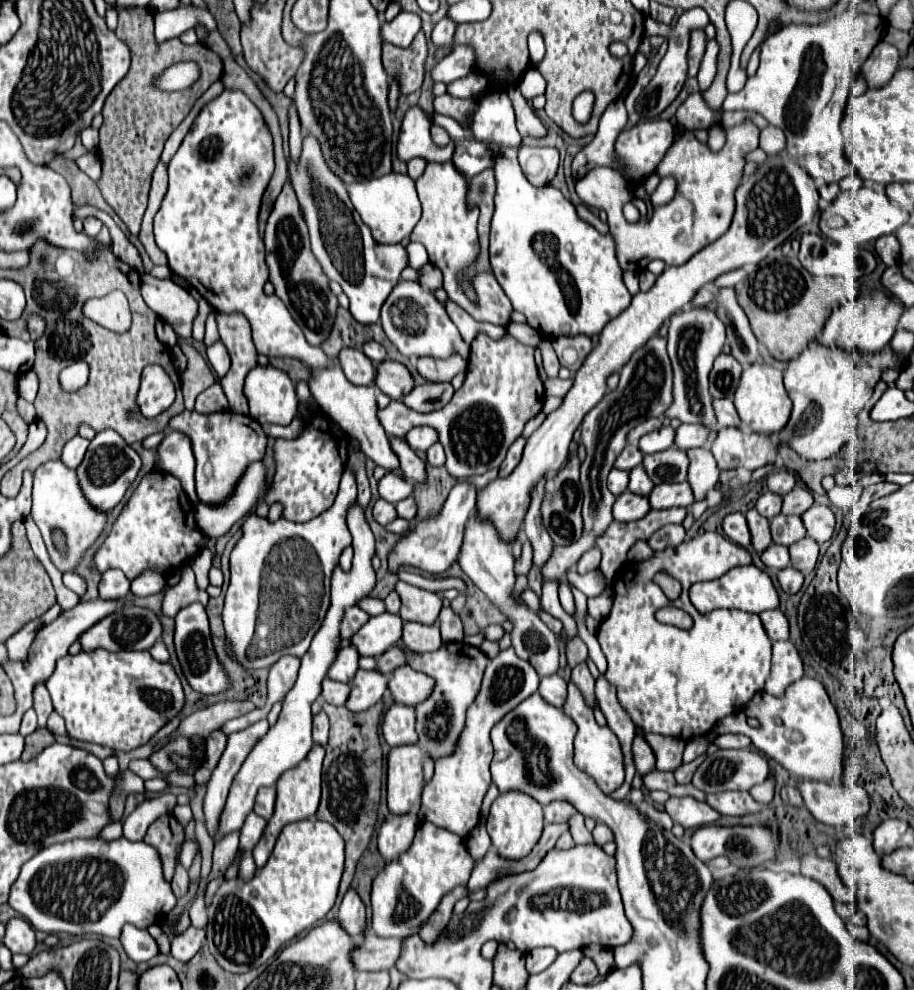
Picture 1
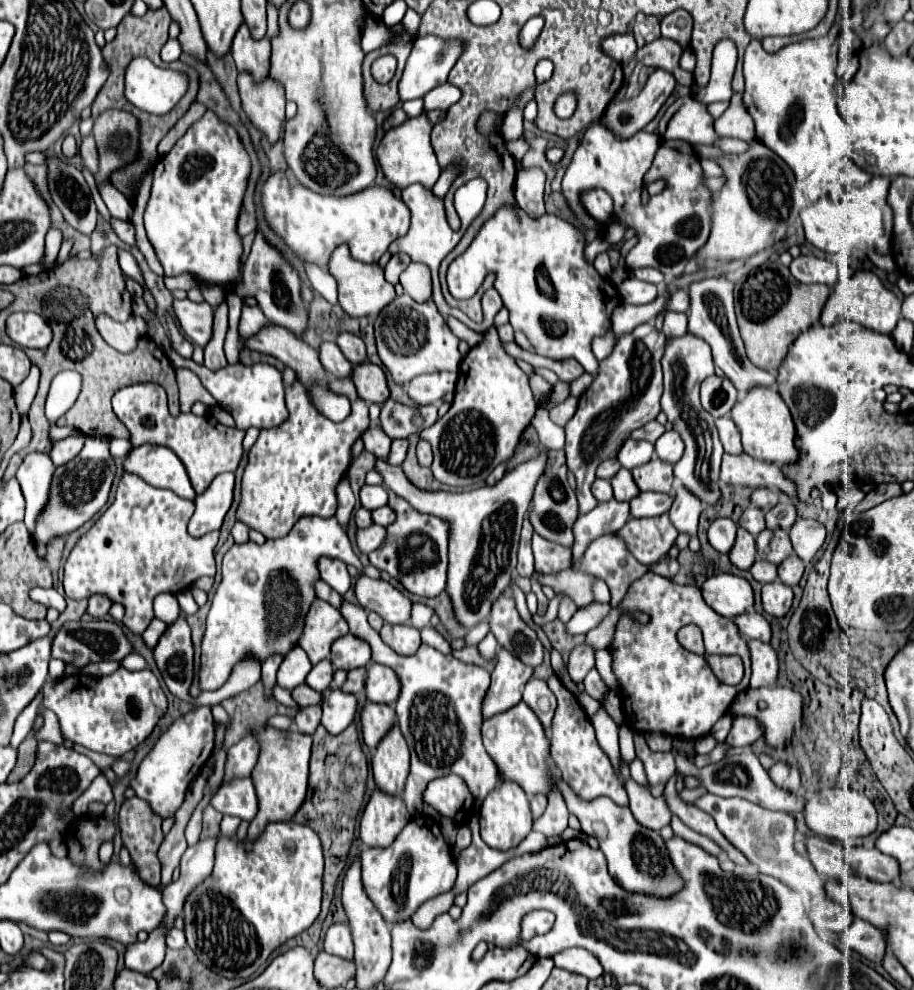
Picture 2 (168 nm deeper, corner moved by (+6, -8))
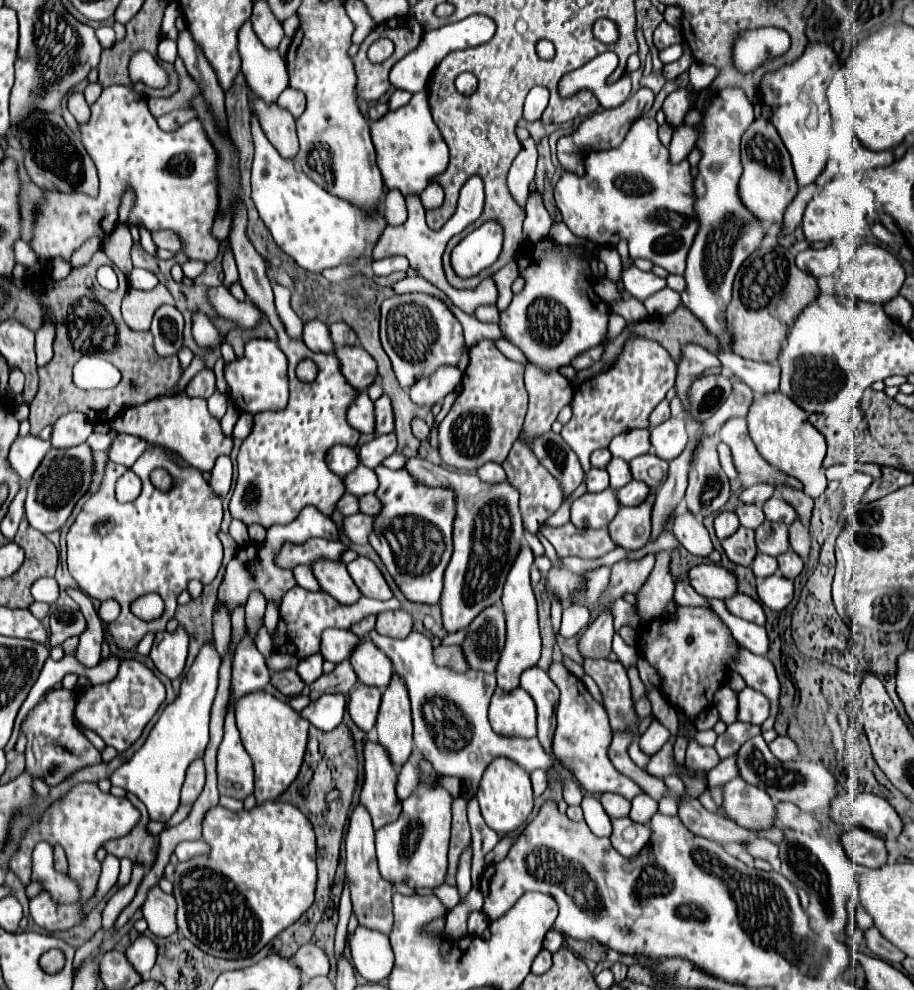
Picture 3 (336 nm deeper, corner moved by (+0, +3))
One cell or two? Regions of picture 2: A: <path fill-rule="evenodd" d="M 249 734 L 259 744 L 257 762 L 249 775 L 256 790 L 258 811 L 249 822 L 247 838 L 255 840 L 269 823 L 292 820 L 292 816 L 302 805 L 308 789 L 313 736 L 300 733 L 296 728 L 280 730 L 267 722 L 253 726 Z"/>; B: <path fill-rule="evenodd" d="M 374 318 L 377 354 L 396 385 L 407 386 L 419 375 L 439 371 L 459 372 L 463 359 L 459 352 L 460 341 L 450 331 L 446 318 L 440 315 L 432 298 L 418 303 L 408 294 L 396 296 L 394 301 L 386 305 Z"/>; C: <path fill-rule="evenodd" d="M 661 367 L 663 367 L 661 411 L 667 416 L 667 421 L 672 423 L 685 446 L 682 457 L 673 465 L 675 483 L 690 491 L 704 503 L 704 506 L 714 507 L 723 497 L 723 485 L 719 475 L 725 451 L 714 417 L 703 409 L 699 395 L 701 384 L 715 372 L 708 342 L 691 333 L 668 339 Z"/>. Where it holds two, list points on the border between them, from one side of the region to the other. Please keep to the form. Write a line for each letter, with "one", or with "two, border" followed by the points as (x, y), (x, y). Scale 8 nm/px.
A: one
B: one
C: one

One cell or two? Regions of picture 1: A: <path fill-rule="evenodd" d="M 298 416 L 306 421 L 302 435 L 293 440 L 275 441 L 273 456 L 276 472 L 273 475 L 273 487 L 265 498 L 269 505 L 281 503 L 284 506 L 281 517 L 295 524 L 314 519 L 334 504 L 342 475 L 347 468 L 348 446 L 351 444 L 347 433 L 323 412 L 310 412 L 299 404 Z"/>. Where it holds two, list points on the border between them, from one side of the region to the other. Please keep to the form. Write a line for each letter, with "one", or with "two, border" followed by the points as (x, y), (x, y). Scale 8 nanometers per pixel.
A: one

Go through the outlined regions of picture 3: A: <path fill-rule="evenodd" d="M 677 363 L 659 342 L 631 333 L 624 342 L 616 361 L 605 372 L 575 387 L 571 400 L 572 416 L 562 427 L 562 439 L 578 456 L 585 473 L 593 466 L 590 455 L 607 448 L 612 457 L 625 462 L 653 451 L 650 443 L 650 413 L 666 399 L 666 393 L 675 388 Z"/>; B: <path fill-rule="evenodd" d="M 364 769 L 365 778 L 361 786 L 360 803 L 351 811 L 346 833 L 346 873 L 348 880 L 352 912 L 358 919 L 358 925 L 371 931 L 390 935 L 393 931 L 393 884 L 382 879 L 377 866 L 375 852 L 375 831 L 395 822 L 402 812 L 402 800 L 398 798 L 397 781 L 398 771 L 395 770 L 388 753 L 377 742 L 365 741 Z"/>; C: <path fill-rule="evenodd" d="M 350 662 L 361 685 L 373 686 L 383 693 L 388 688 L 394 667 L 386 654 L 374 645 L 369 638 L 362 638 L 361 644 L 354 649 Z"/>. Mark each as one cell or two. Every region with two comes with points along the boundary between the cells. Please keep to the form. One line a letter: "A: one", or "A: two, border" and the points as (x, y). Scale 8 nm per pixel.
A: two, border (648, 428), (624, 430), (609, 443), (607, 448)
B: two, border (360, 802), (367, 811), (372, 827), (375, 830)
C: one

